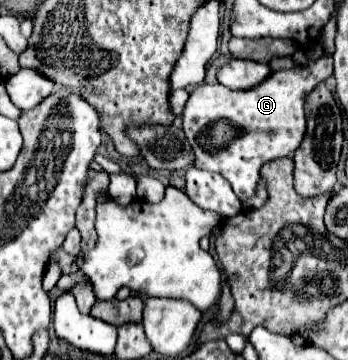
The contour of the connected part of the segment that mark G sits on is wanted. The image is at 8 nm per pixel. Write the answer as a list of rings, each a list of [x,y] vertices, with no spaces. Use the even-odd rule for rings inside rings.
[[[322,54],[306,66],[296,64],[290,70],[272,72],[248,90],[230,90],[222,84],[194,88],[182,112],[182,130],[194,150],[196,168],[222,174],[242,202],[252,198],[260,180],[260,166],[280,156],[294,156],[306,134],[306,98],[328,76],[332,76],[332,56]]]

